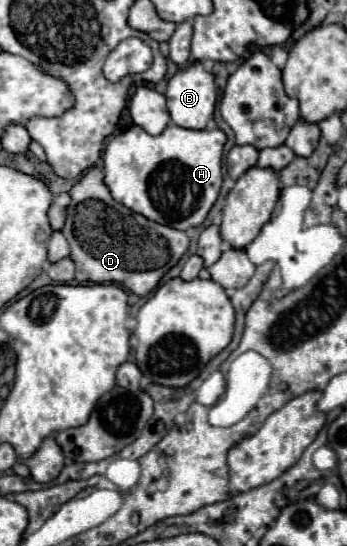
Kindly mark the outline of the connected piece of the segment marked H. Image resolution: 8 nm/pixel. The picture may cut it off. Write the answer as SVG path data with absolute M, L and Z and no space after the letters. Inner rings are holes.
M132 126L130 130L114 136L108 146L102 152L102 162L104 162L104 184L110 190L112 198L130 208L132 212L138 212L154 222L178 228L178 230L188 230L190 226L200 226L212 204L218 198L220 186L222 186L222 155L226 142L226 134L220 128L204 128L204 130L190 130L190 128L180 128L180 126L166 126L166 130L158 136L148 134L140 126ZM174 190L176 202L170 204L166 198L166 192Z

